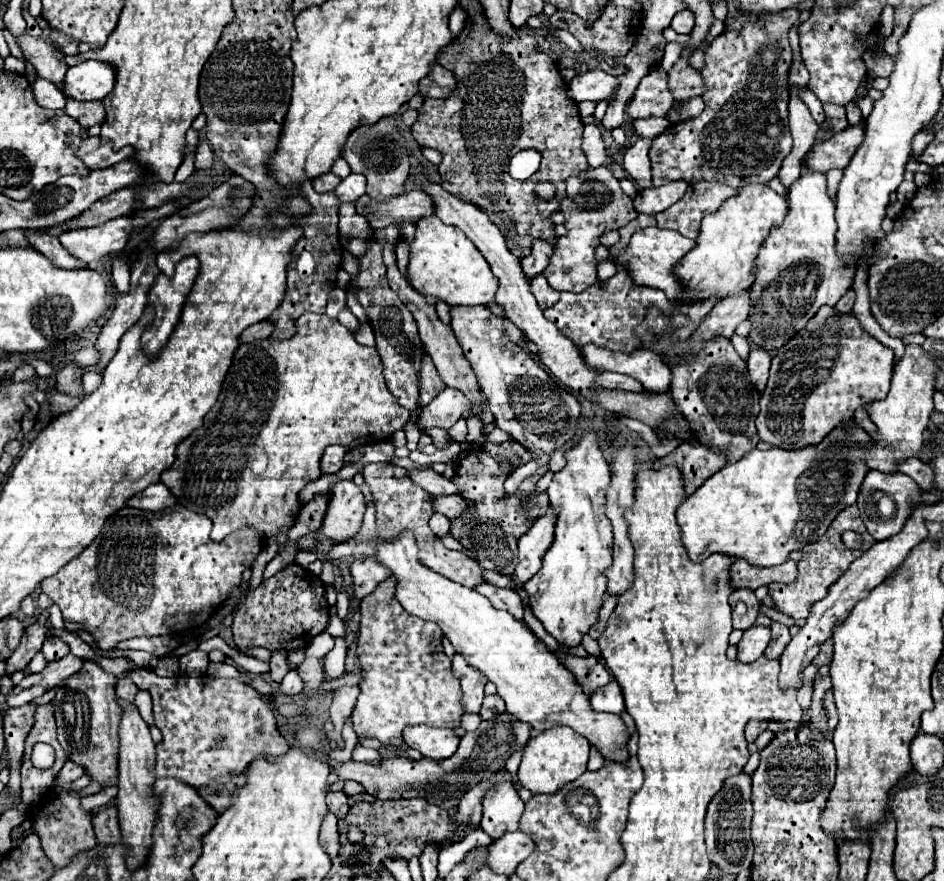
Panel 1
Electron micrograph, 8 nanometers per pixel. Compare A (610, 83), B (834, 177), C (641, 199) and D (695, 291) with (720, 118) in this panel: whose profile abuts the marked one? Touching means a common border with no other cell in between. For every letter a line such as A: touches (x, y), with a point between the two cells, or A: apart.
A: apart
B: apart
C: touches (672, 180)
D: touches (752, 181)

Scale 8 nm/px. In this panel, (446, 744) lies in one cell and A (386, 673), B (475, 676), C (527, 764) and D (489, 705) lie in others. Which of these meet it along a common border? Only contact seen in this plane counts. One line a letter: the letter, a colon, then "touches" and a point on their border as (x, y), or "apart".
A: touches (420, 724)
B: apart
C: apart
D: apart

